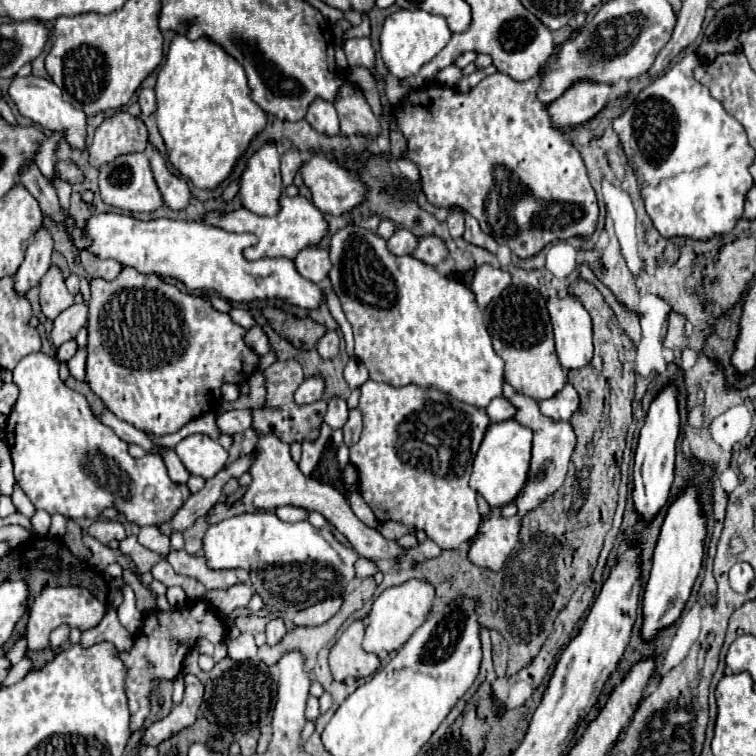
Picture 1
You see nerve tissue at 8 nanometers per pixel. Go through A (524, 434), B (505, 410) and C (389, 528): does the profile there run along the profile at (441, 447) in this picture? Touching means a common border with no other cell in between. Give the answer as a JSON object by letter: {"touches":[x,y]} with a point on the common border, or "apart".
{"A":{"touches":[473,460]},"B":{"touches":[487,415]},"C":{"touches":[399,522]}}

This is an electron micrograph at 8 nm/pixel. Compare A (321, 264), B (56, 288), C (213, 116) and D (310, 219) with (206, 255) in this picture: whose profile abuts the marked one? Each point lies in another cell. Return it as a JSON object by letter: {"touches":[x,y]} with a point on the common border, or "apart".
{"A":{"touches":[301,274]},"B":"apart","C":"apart","D":{"touches":[246,246]}}

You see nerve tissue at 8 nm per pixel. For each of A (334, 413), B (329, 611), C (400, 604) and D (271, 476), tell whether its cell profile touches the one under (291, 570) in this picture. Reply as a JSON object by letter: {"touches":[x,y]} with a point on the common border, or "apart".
{"A":"apart","B":{"touches":[318,601]},"C":"apart","D":{"touches":[242,514]}}

